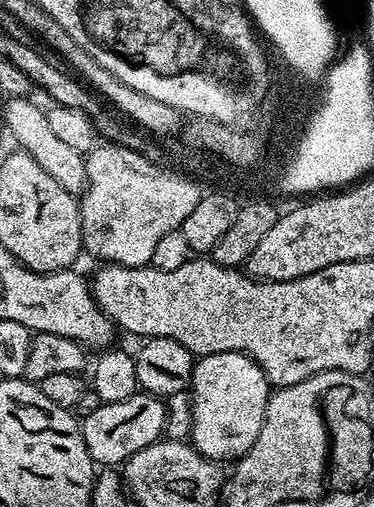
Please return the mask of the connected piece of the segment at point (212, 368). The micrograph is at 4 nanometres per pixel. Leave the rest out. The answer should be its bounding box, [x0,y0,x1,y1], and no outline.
[191,353,270,463]

